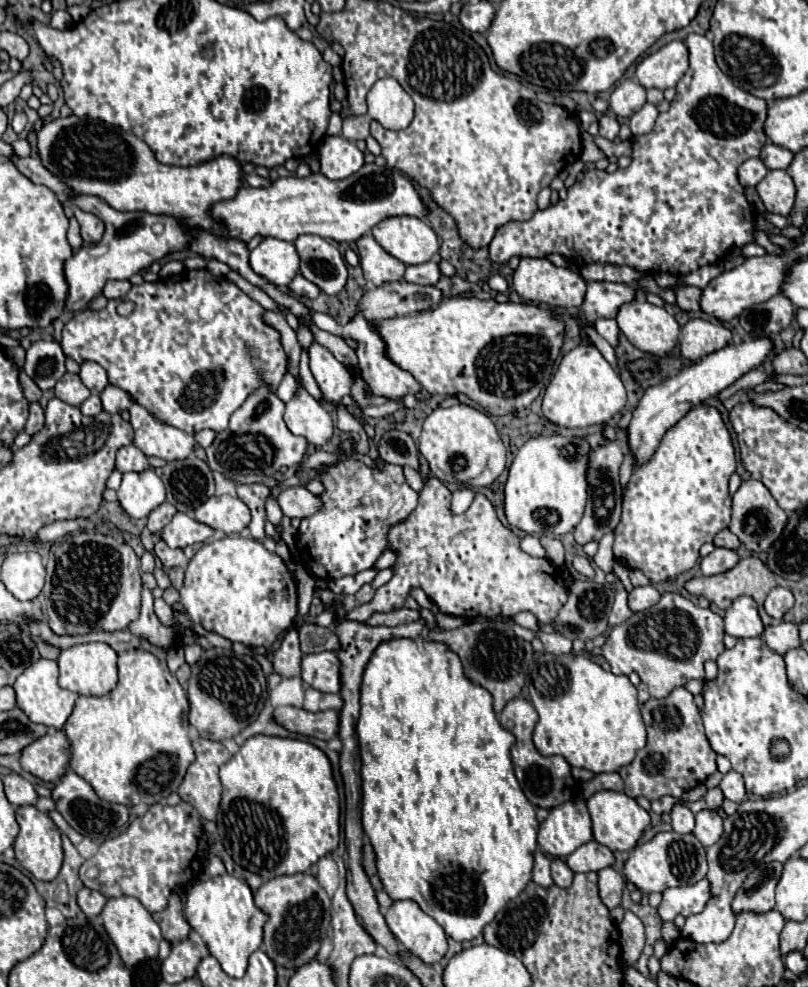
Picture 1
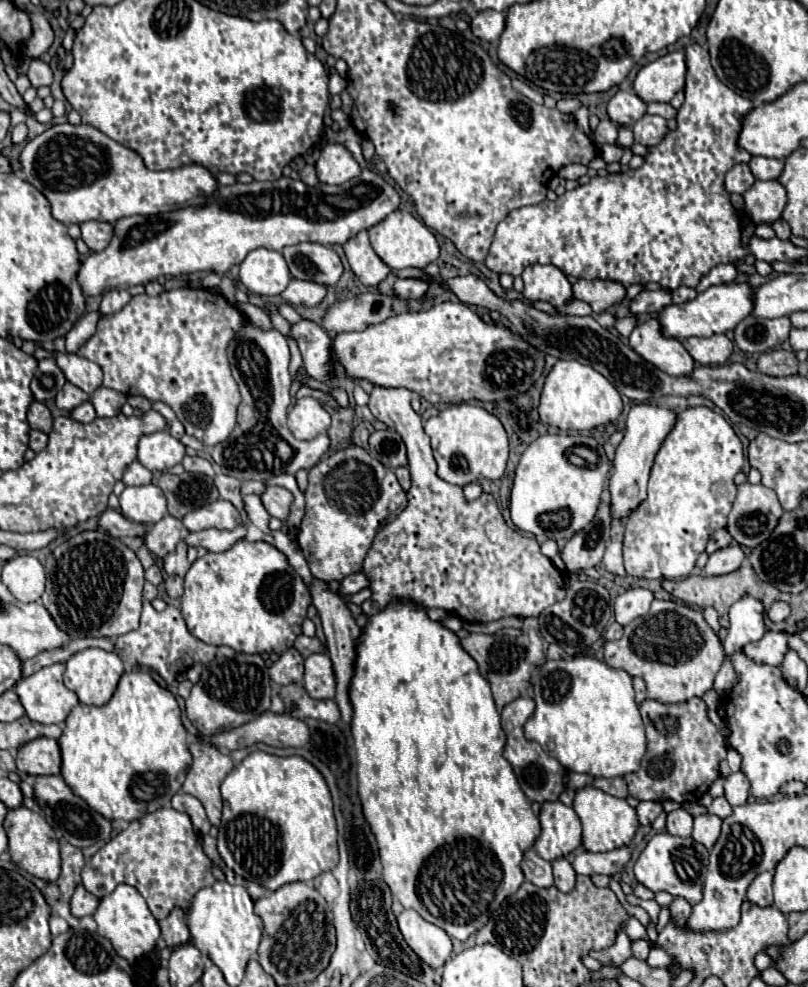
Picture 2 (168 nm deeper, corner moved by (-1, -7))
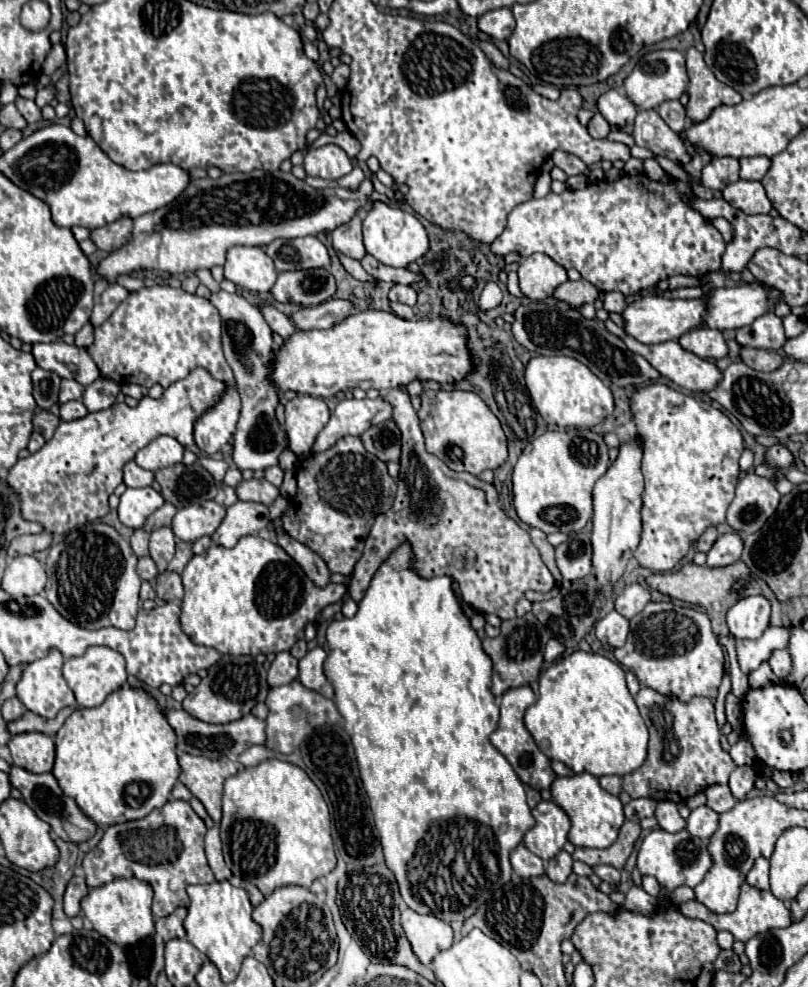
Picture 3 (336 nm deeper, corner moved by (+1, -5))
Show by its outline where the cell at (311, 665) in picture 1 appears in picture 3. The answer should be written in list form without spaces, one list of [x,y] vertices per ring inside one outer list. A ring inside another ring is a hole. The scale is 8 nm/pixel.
[[[315,647],[311,651],[307,651],[307,655],[303,659],[299,659],[299,681],[311,689],[321,693],[323,697],[333,699],[333,687],[325,677],[325,669],[323,663],[327,659],[327,653],[321,647]]]

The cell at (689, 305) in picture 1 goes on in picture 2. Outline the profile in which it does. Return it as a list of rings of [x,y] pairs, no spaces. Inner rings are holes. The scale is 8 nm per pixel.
[[[679,287],[673,293],[673,303],[685,303],[685,301],[695,299],[695,297],[697,297],[697,291],[693,287]]]

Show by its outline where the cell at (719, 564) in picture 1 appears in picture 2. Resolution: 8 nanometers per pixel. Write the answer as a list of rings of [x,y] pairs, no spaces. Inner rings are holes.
[[[733,541],[731,545],[709,555],[709,561],[705,565],[705,575],[727,575],[727,573],[739,569],[743,561],[745,561],[743,549],[739,547],[739,543]]]

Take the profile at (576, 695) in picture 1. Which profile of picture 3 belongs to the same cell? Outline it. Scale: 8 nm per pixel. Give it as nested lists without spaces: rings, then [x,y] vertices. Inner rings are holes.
[[[575,651],[547,665],[539,675],[539,697],[525,711],[525,727],[539,749],[575,773],[627,775],[647,757],[647,727],[627,689],[625,671],[619,663]]]

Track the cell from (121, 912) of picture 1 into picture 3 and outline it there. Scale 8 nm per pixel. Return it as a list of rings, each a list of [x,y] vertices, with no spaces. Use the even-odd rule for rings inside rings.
[[[135,877],[117,879],[99,889],[91,889],[89,895],[81,901],[81,911],[93,923],[93,929],[97,933],[109,937],[109,941],[113,941],[115,945],[127,947],[139,943],[141,939],[153,933],[151,899],[153,899],[153,889],[151,885],[145,885],[145,881],[137,881]]]

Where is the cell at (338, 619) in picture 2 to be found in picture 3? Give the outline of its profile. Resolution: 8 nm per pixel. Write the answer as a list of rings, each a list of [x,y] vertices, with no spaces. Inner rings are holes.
[[[279,533],[277,543],[301,565],[301,569],[305,571],[305,575],[317,585],[317,587],[325,587],[329,583],[329,569],[325,565],[325,561],[313,553],[307,545],[295,541],[293,537],[289,537],[287,533]]]

